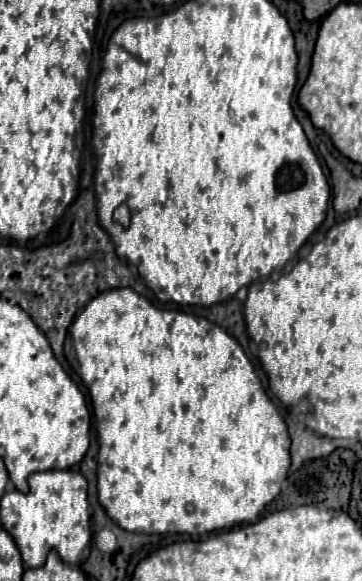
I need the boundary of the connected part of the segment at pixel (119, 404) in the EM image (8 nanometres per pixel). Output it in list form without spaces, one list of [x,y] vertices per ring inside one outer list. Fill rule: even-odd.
[[[114,288],[100,292],[92,298],[86,308],[74,318],[70,326],[78,374],[88,388],[96,418],[99,450],[97,467],[97,494],[106,514],[116,520],[128,532],[144,534],[166,534],[166,532],[186,532],[186,534],[208,534],[212,530],[230,528],[234,524],[254,522],[268,502],[280,494],[280,486],[290,468],[290,436],[284,420],[276,412],[274,404],[266,393],[253,364],[244,350],[226,330],[194,314],[159,308],[150,304],[144,296],[136,294],[132,288]]]

